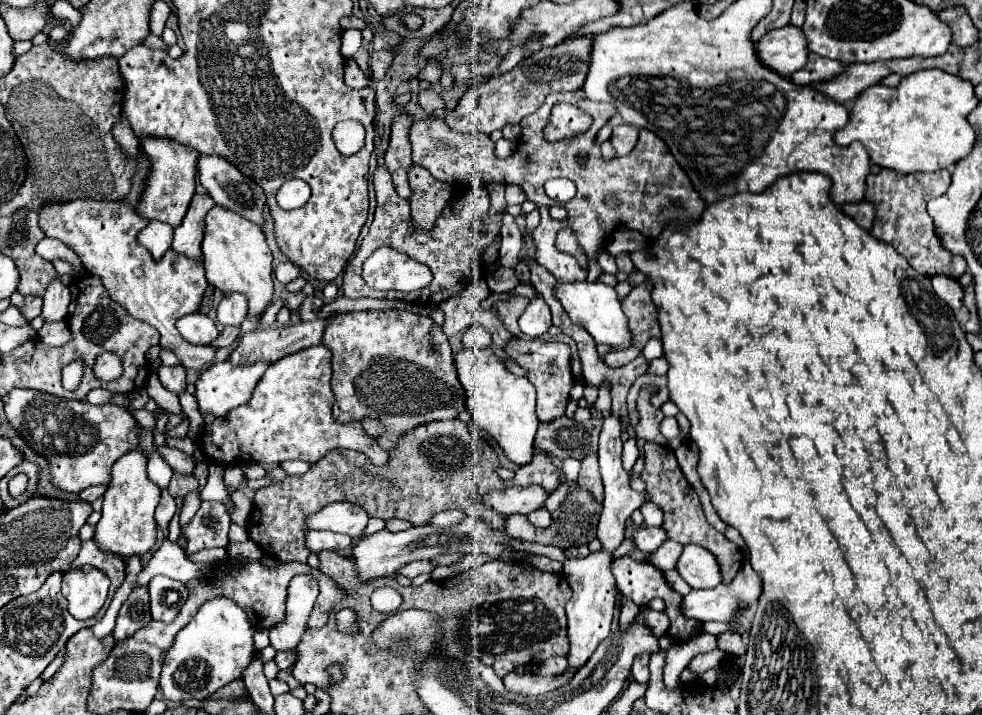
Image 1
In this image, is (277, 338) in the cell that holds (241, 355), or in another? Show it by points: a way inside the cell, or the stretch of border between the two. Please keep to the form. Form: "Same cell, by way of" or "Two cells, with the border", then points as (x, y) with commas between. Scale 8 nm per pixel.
Same cell, by way of (258, 341)

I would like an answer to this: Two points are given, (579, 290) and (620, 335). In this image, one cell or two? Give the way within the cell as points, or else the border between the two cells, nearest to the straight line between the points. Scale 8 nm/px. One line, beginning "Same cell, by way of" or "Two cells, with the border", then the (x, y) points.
Same cell, by way of (596, 309)

